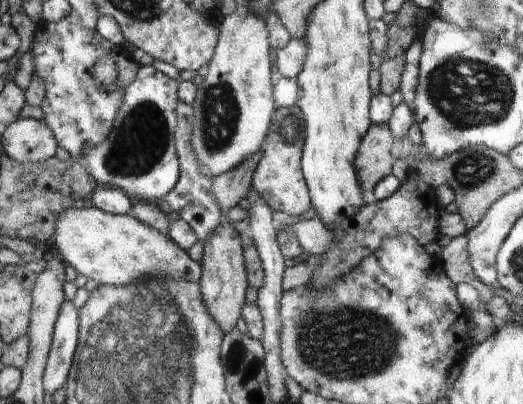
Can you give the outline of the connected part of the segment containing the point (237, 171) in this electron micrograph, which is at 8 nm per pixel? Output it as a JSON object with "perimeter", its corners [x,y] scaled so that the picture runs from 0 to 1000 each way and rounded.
{"perimeter":[[[489,374],[449,413],[419,431],[407,446],[407,478],[415,485],[424,527],[455,510],[461,490],[474,488],[480,470],[484,431],[503,376]]]}

